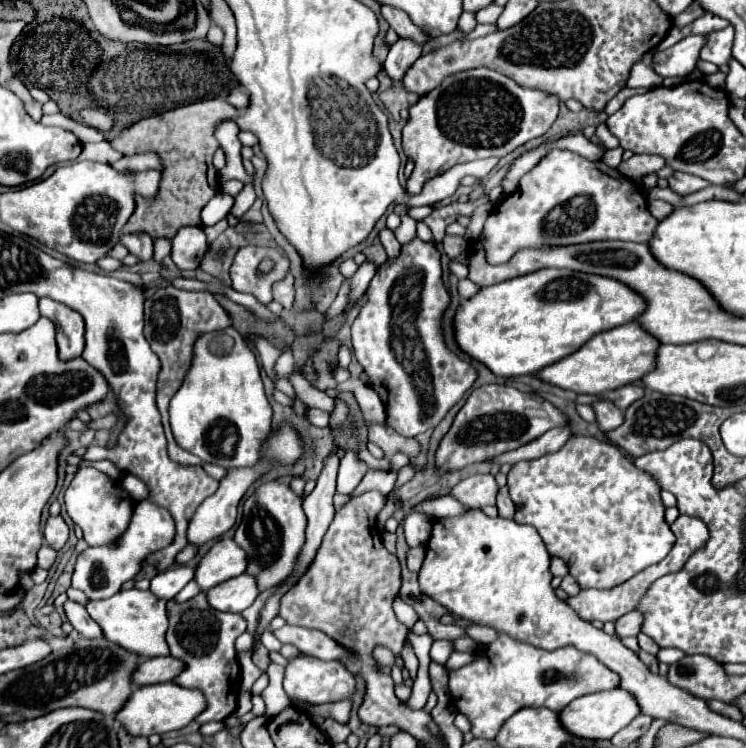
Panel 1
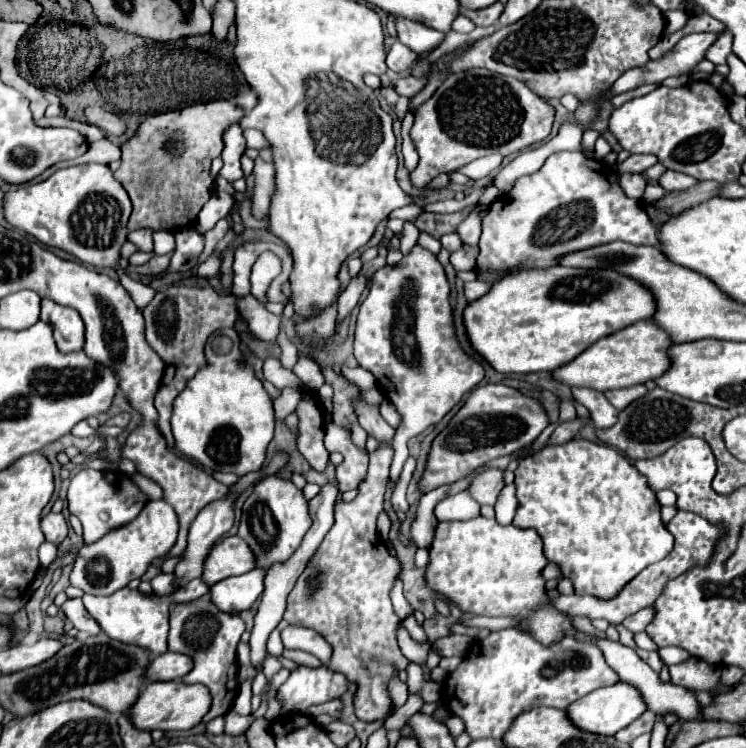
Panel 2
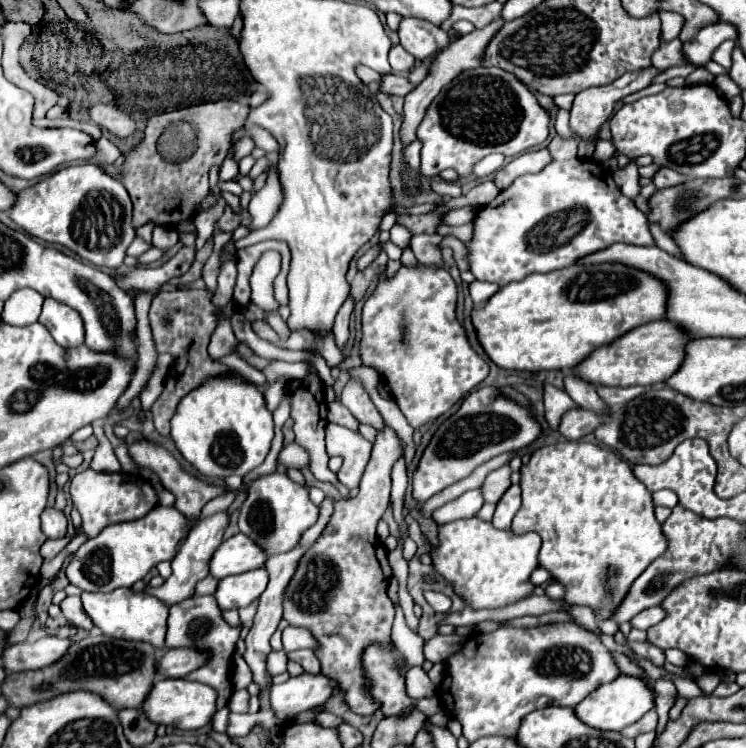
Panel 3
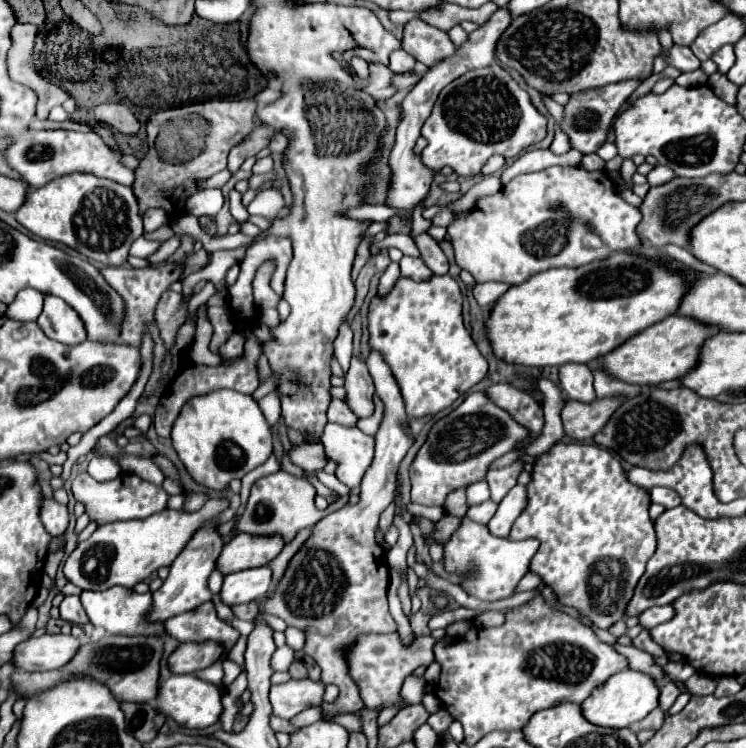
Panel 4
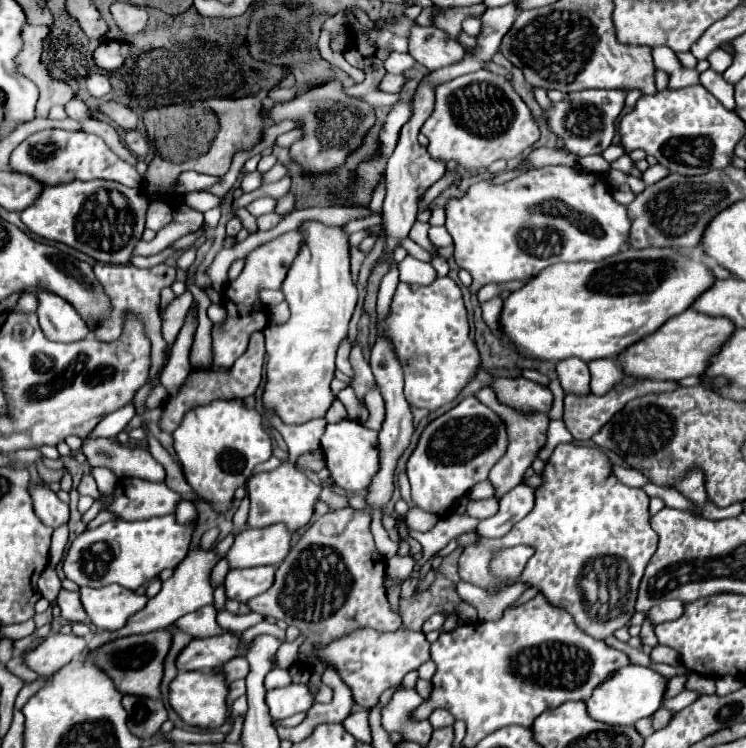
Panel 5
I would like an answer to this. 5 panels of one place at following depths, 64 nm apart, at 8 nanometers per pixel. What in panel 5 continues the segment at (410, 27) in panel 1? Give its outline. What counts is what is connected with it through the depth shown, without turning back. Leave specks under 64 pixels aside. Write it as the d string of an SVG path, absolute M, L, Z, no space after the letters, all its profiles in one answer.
M412 24L408 36L408 54L428 70L438 70L442 66L460 62L464 48L452 42L452 38L448 38L448 34L444 34L440 28Z

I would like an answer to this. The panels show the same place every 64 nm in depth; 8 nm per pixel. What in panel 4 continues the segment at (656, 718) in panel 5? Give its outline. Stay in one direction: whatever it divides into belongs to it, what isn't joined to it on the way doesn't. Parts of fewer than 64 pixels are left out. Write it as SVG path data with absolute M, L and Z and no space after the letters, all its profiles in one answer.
M656 708L656 710L652 710L652 714L648 714L646 718L642 718L640 722L636 722L636 724L632 724L630 726L630 730L632 732L640 732L640 730L644 730L644 728L650 728L650 730L658 730L660 726L662 726L662 722L664 722L664 714L662 714L662 710L660 708Z

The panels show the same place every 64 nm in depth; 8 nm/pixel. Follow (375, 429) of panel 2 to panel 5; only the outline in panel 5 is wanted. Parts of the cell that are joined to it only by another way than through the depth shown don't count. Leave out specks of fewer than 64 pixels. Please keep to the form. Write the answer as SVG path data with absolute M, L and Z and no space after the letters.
M354 344L354 350L350 352L350 364L352 364L352 370L354 370L354 376L352 376L348 386L354 390L358 402L364 404L366 392L370 392L376 384L374 384L374 376L370 372L368 362L362 358L362 350L360 350L358 344Z

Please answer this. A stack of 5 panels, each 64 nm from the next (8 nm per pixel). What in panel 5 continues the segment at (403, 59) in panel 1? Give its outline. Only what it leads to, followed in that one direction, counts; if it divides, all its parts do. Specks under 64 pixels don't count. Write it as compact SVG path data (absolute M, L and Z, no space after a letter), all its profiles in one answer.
M392 52L386 60L384 60L384 66L388 72L392 74L404 74L406 70L410 70L414 66L414 58L410 54L402 54L402 52Z

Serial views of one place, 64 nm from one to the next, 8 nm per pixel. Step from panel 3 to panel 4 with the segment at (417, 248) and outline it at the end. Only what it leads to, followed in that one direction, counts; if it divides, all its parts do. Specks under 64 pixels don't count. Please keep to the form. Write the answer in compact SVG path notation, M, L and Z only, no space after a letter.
M425 232L416 236L414 242L421 253L421 259L434 274L445 275L448 273L448 259L437 241Z

